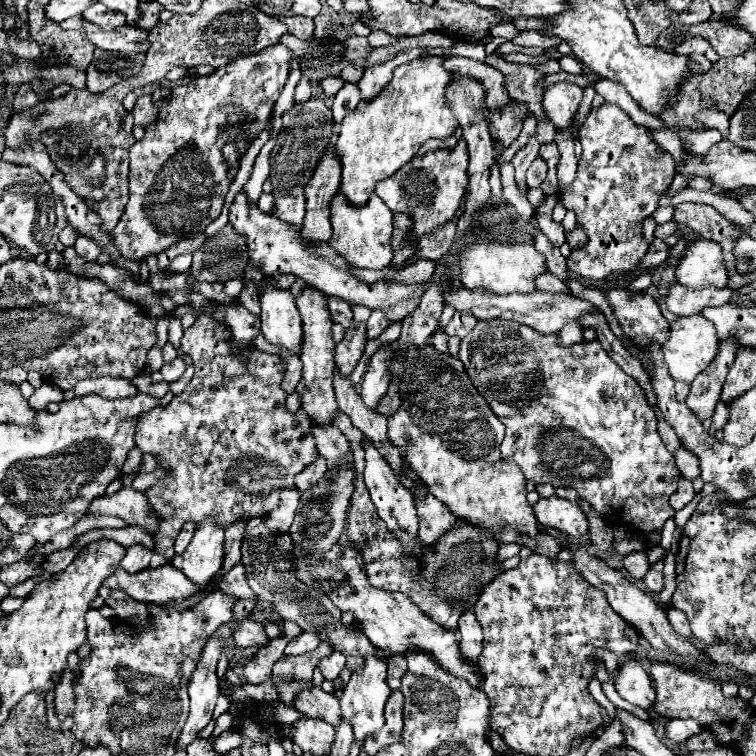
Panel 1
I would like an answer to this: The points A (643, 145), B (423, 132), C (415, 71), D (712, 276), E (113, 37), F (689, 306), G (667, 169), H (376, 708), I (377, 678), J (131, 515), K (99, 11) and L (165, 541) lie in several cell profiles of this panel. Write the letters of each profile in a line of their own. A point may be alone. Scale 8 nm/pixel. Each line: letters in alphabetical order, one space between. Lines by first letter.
A G
B C
D
E
F
H I
J
K
L

